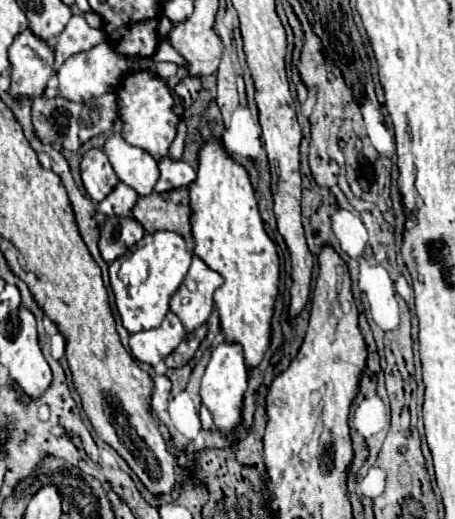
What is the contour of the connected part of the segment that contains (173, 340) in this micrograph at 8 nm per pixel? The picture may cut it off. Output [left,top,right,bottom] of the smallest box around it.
[129,311,185,367]

